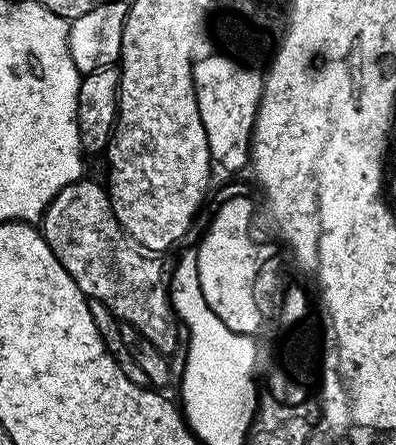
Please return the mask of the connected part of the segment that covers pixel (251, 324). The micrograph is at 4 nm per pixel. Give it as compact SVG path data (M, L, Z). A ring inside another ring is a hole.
M236 194L217 205L213 222L206 232L204 249L196 253L195 279L202 288L203 299L218 320L234 333L256 330L260 326L260 314L252 302L252 278L256 278L256 266L260 266L260 250L256 250L257 239L252 235L252 202L244 194Z

